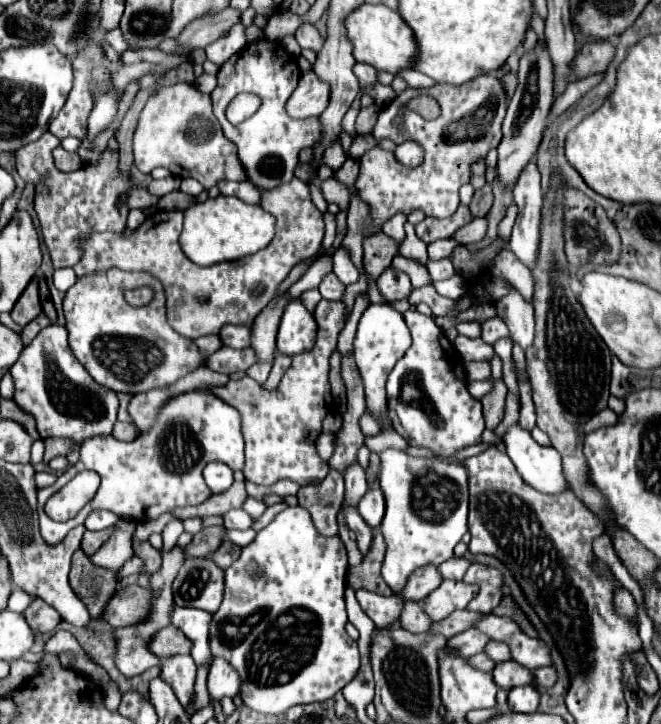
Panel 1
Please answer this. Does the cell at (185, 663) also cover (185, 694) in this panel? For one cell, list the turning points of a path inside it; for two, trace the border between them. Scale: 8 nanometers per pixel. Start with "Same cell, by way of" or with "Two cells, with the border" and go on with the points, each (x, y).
Same cell, by way of (187, 679)

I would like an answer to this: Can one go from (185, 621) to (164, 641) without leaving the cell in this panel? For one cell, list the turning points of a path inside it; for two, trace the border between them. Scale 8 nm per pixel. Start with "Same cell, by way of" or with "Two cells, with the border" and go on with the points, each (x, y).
Two cells, with the border (172, 625), (179, 628), (181, 632), (185, 633), (185, 636), (189, 637), (190, 641), (193, 641), (193, 649), (190, 655)

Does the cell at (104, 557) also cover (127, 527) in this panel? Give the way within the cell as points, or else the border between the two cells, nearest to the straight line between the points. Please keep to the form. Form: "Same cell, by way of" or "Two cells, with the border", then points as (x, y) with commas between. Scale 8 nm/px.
Same cell, by way of (112, 557)

